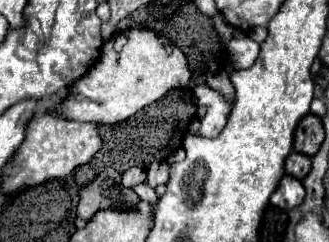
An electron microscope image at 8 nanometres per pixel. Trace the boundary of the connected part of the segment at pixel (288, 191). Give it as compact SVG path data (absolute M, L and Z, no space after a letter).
M284 176L280 180L280 186L278 190L272 194L270 202L282 210L294 210L298 208L302 202L304 202L304 186L302 182L294 180L292 176Z

